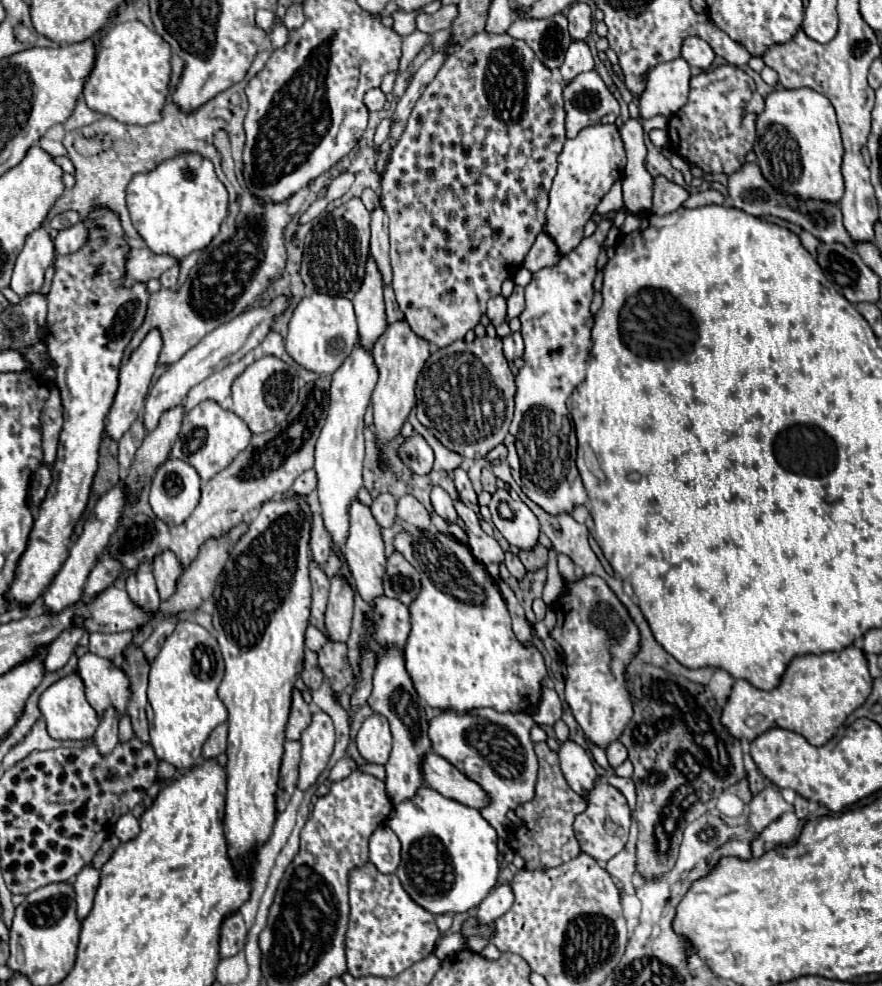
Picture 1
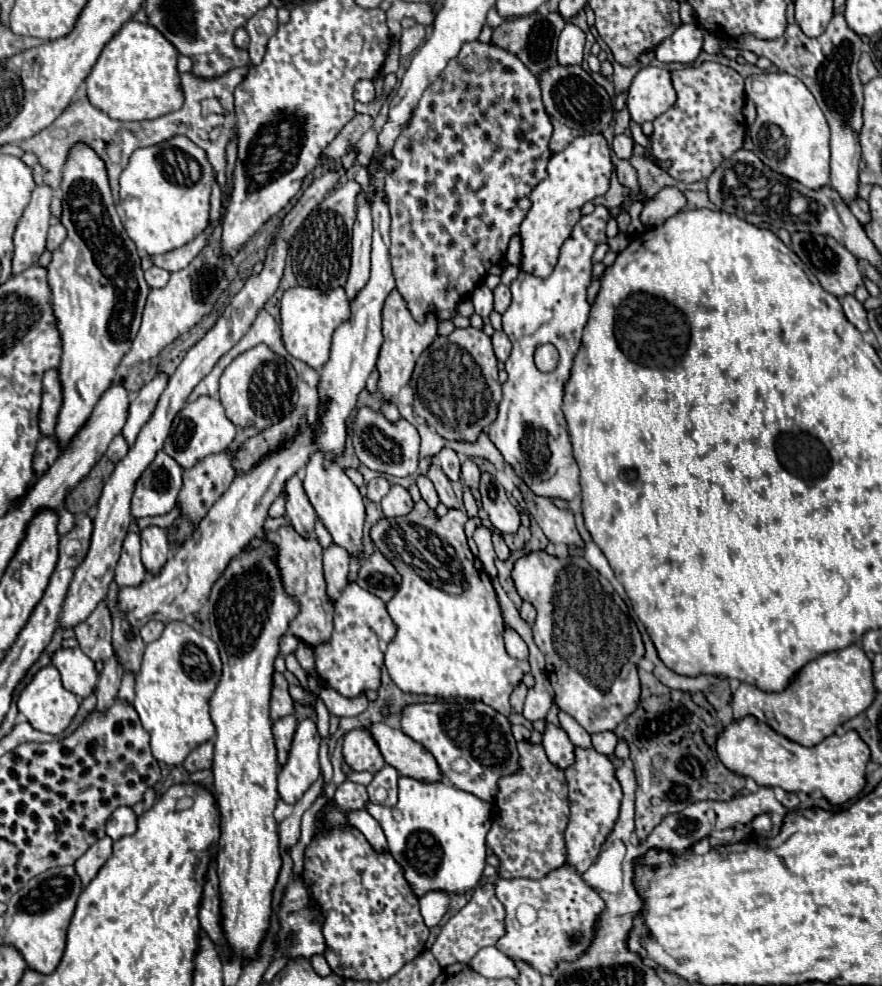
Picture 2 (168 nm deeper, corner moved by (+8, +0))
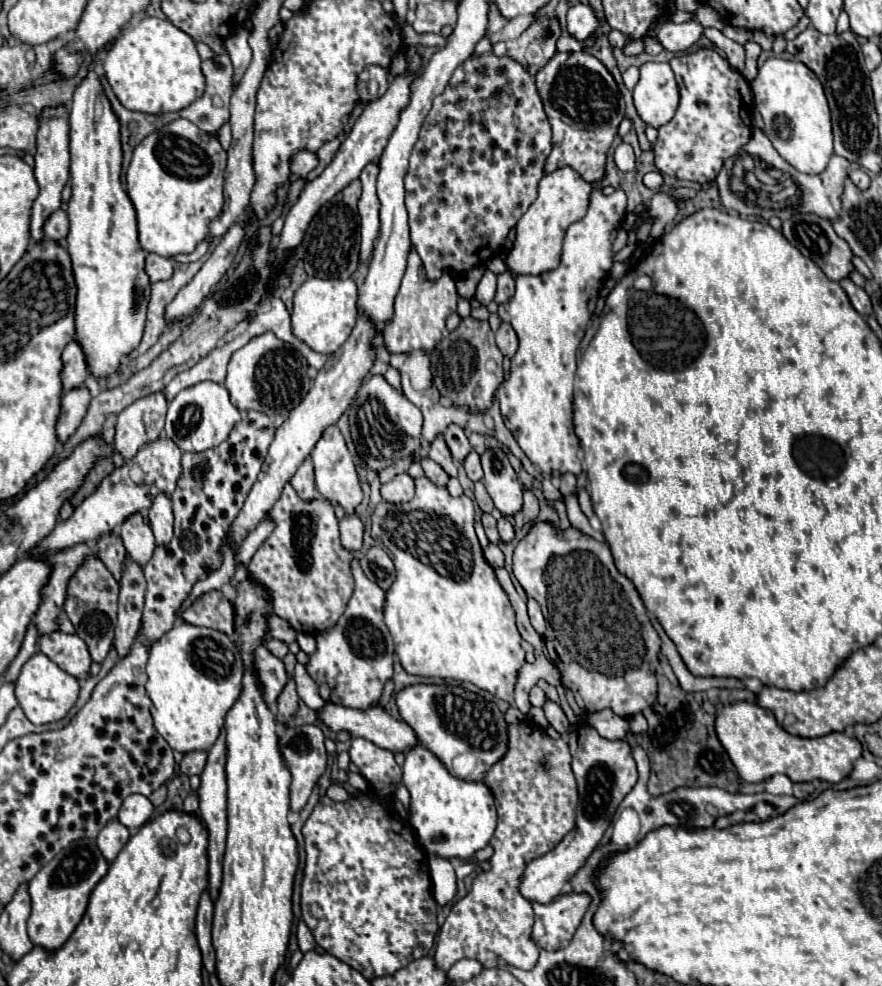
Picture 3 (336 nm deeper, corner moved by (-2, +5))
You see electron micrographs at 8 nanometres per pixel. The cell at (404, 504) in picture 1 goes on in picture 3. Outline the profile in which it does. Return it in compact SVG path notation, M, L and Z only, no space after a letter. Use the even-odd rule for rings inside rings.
M409 474L395 476L391 482L387 482L387 484L381 486L381 496L383 496L383 500L395 502L395 504L411 502L411 498L415 496L413 478Z

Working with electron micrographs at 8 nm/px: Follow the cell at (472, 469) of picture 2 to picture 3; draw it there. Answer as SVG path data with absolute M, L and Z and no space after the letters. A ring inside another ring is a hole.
M469 452L469 456L465 458L465 472L473 482L483 478L483 468L481 468L481 460L477 452Z

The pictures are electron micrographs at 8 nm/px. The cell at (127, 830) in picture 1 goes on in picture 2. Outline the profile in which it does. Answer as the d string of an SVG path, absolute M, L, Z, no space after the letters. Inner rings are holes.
M127 805L117 807L117 809L111 813L109 821L107 821L107 835L109 835L113 841L117 841L117 839L121 839L121 837L125 837L125 835L133 835L135 829L137 829L137 815L135 815L133 809L127 807Z

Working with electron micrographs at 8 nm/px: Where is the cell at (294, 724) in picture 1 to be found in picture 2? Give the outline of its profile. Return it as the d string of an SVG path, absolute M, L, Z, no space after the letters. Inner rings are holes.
M275 671L273 673L273 689L271 689L271 719L277 721L291 713L293 713L293 699L287 691L287 681L279 671Z

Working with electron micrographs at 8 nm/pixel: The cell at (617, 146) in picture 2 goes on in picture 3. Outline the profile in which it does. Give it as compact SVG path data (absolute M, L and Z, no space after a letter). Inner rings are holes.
M621 142L621 144L617 146L613 158L615 158L615 164L617 164L619 170L623 170L623 172L627 172L627 170L635 170L635 154L633 154L631 144Z

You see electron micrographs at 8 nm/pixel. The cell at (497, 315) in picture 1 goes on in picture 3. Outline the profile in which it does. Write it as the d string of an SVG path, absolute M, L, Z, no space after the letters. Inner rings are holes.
M485 270L483 278L481 278L479 284L477 284L475 298L477 298L483 306L487 306L487 304L493 302L493 298L495 298L495 286L497 286L497 276L495 276L493 272Z

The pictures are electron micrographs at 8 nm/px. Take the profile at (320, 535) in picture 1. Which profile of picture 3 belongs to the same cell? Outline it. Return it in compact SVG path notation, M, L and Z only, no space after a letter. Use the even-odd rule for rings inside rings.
M307 458L303 466L297 470L297 474L291 478L291 486L301 498L315 498L317 488L315 488L315 474L313 474L313 464Z

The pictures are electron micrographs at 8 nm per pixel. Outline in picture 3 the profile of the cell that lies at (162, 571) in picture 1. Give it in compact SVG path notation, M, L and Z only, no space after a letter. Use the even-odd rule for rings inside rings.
M159 494L153 500L153 506L149 508L149 522L157 546L165 546L173 534L173 510L171 510L171 500L167 496Z

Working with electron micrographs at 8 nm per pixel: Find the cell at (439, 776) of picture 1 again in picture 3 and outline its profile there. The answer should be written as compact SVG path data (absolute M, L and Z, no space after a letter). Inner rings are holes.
M327 702L327 706L323 710L319 710L319 716L321 720L333 730L333 732L339 732L339 730L347 730L353 738L367 738L371 740L373 744L397 754L397 752L407 752L415 746L419 746L419 738L415 734L415 730L411 730L411 726L407 726L403 720L395 720L391 714L387 714L383 708L379 706L373 706L373 708L367 708L367 710L357 710L357 708L345 708L345 706L339 706L339 704L333 704L333 702Z

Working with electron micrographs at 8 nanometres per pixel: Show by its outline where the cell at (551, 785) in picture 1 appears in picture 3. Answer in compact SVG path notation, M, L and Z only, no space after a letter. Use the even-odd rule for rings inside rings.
M529 720L521 722L521 724L509 724L509 750L507 754L503 756L503 760L499 760L495 766L491 766L491 770L487 772L487 778L485 778L485 784L491 788L493 792L493 798L495 798L495 808L497 808L497 828L495 828L495 834L491 838L491 846L495 848L495 854L491 856L491 872L483 872L475 878L473 886L471 886L471 892L463 898L463 900L457 900L445 920L445 924L441 926L441 932L439 932L439 940L437 940L437 948L435 948L435 962L437 966L441 966L443 970L449 970L457 960L461 958L475 958L479 960L481 964L491 964L491 962L497 962L497 960L503 960L515 968L521 968L521 970L531 970L535 968L535 962L539 960L539 948L535 946L535 942L531 940L531 926L533 926L533 908L529 902L519 902L519 878L523 878L523 870L527 868L527 864L547 852L551 852L561 840L563 836L575 828L575 808L577 808L577 782L575 782L575 776L571 772L571 754L569 754L569 746L567 746L567 740L563 738L549 738L541 728L537 728L535 724L531 724Z

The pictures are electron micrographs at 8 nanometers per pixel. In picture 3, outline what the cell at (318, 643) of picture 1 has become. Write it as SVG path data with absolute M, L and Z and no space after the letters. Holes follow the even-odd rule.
M275 614L269 616L269 634L271 634L273 638L285 642L285 644L295 642L295 630L291 628L291 624L289 624L287 620L275 616Z

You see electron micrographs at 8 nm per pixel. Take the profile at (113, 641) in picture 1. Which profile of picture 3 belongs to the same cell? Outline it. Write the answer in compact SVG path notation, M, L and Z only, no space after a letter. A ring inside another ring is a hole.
M89 558L69 582L65 612L73 622L77 636L87 644L93 662L103 662L113 646L113 630L117 622L117 598L119 598L119 584L99 558Z

